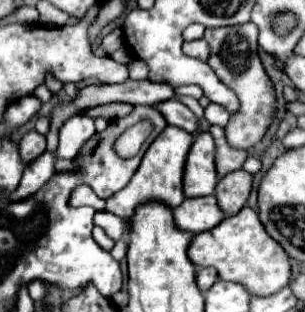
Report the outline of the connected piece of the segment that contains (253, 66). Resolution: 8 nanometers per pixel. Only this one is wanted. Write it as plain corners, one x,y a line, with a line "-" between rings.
246,23
238,27
206,29
204,39
210,45
208,65
214,69
216,77
240,99
238,113
230,115
230,121
224,129
226,139
230,141
230,145
234,145
234,149
250,151
264,139
276,113
276,93
258,57
258,27
254,23

